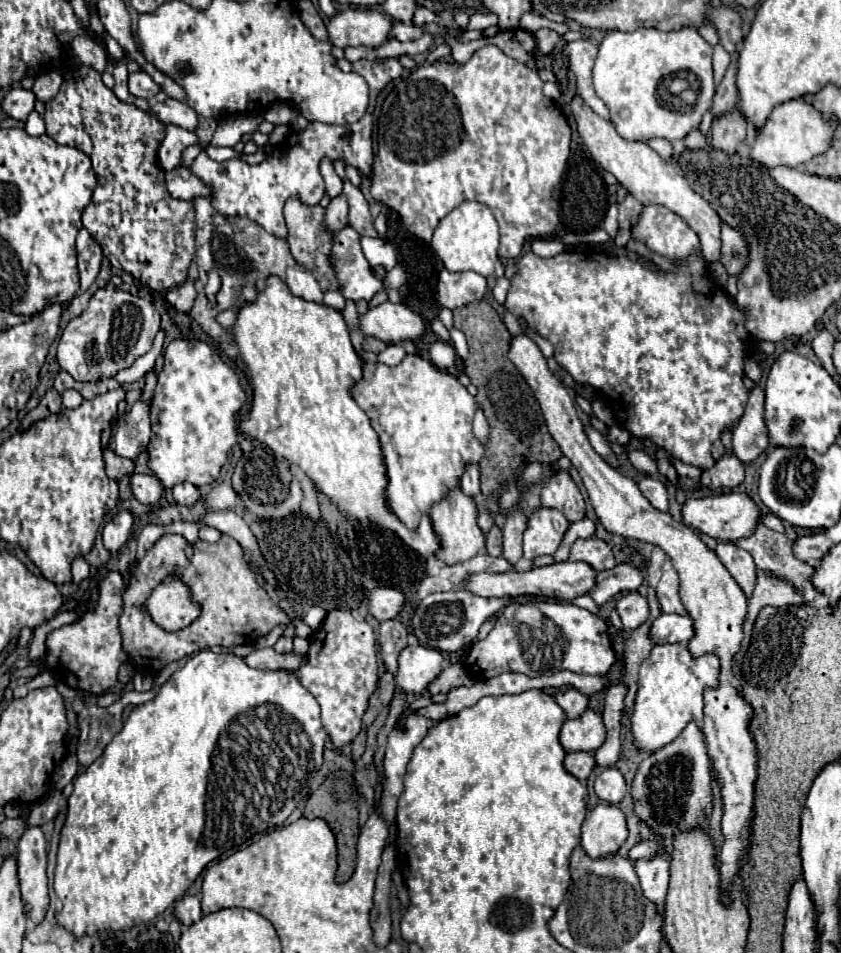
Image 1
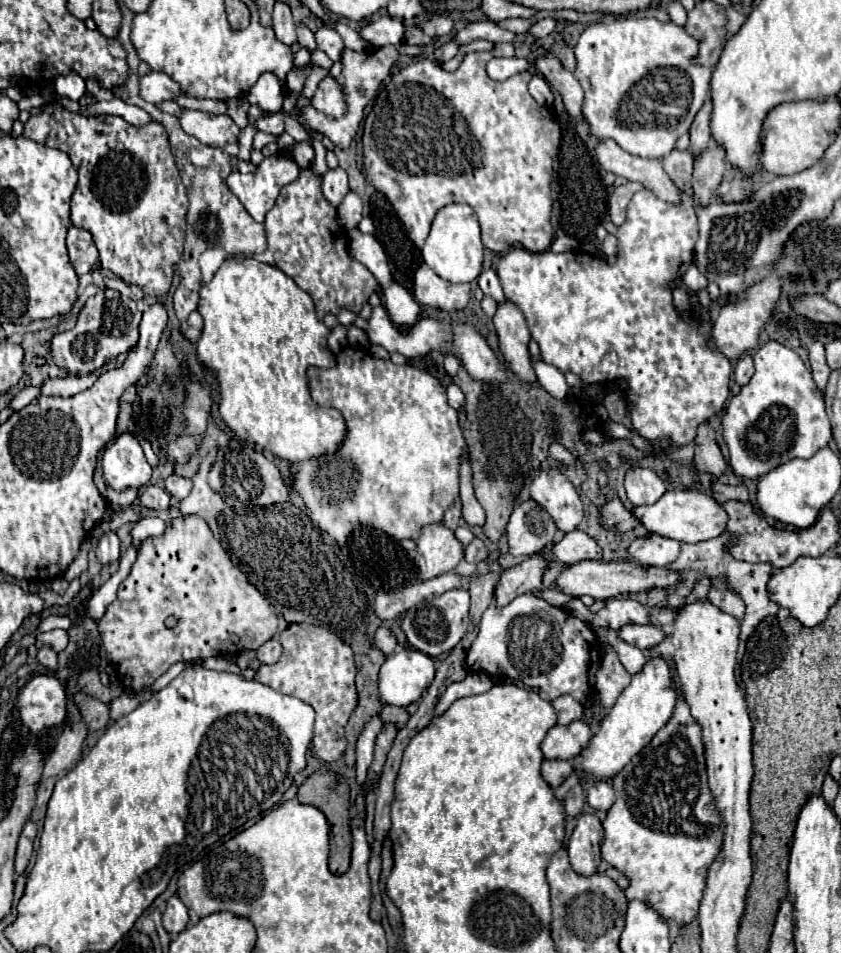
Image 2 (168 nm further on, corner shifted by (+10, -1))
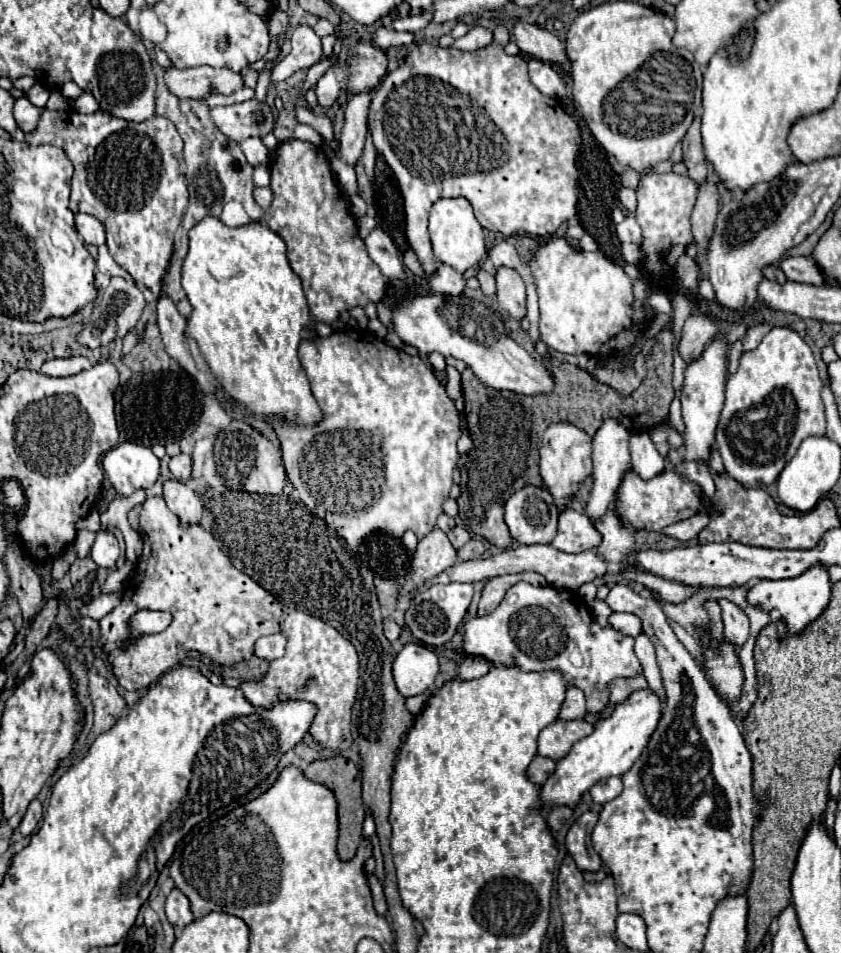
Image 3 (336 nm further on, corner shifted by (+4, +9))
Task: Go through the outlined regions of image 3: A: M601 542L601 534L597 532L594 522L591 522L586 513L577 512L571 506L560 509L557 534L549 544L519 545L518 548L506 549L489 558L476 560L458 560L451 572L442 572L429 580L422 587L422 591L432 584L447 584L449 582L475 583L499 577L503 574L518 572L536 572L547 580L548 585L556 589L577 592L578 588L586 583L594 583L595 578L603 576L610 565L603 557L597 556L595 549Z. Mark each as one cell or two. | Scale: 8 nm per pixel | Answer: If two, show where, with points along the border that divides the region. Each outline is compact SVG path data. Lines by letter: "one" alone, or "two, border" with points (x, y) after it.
A: two, border (549, 543), (557, 549), (572, 553), (592, 548), (594, 550)

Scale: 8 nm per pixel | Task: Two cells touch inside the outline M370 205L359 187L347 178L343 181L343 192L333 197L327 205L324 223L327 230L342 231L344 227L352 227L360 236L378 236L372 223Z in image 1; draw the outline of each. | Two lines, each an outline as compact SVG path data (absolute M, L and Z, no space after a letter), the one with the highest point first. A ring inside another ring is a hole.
M347 178L343 181L343 194L349 202L348 226L359 232L360 236L375 237L378 236L377 230L372 223L372 212L370 205L364 197L359 187L356 187Z
M340 193L337 197L333 197L327 205L324 217L324 223L327 230L342 231L348 226L349 202L345 194Z

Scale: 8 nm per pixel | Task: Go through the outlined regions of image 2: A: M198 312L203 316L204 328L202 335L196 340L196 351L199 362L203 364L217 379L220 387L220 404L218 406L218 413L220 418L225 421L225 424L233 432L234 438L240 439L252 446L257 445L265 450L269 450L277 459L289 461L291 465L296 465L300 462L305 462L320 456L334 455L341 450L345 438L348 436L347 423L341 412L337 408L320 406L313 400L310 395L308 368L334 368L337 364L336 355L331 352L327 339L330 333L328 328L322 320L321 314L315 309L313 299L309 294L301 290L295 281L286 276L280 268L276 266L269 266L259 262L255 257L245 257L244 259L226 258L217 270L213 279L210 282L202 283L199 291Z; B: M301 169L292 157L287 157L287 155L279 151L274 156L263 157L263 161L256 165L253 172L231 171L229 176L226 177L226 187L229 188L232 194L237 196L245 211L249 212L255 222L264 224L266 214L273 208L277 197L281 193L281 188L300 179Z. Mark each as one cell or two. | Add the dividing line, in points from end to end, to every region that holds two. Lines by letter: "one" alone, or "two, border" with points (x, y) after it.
A: one
B: one

